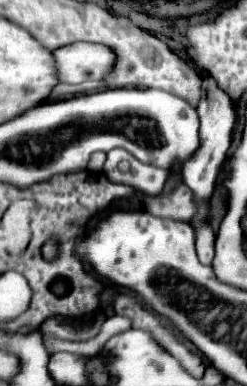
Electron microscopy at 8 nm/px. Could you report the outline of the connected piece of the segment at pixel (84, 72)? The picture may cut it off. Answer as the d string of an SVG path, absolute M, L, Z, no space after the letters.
M74 42L54 50L58 78L64 84L102 80L116 62L114 50L92 42Z

